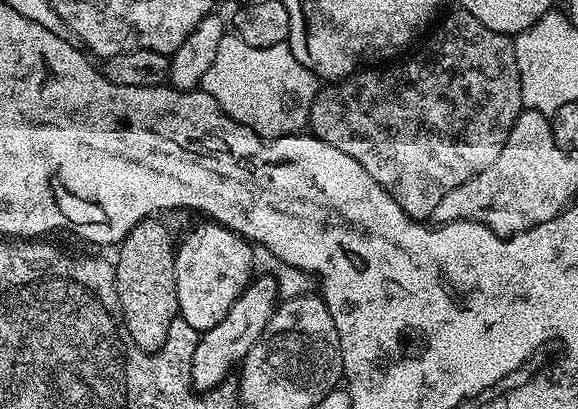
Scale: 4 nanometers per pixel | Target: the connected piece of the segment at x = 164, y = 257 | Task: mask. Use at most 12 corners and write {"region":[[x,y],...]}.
{"region":[[162,218],[118,244],[123,326],[158,351],[179,314],[176,244]]}

